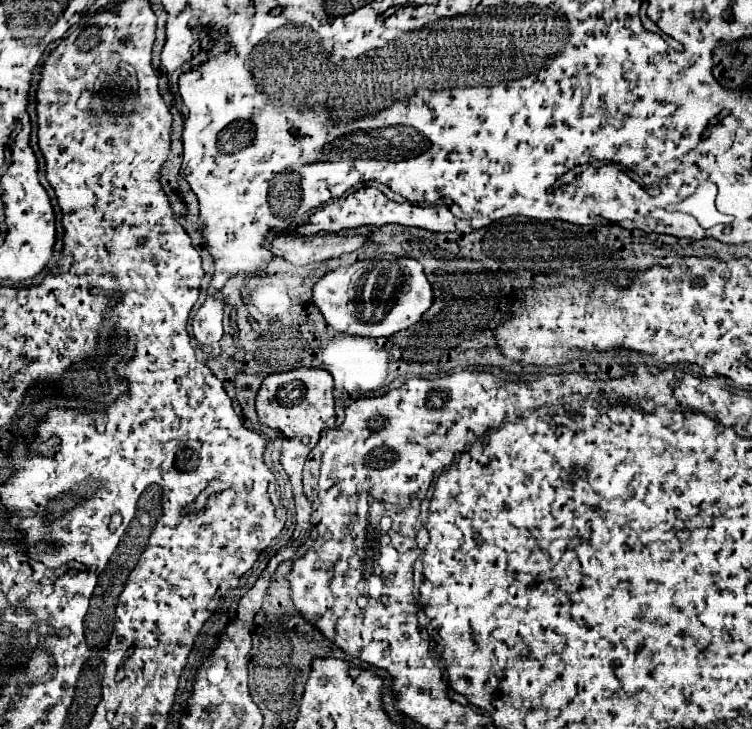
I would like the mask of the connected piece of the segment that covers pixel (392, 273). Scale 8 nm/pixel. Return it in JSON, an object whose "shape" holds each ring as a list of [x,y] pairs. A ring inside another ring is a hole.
{"shape":[[[373,258],[373,260],[361,260],[345,268],[337,268],[333,272],[327,272],[313,288],[313,304],[319,308],[319,312],[325,316],[327,324],[335,328],[337,332],[349,334],[349,336],[391,336],[399,330],[405,330],[419,322],[423,312],[431,306],[433,294],[431,284],[425,278],[423,266],[417,260],[411,258]]]}

